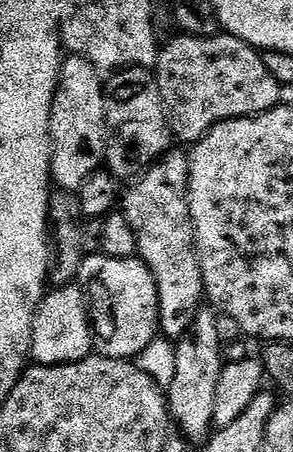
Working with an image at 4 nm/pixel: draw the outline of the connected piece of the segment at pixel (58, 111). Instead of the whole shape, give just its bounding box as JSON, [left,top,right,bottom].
[50,56,108,191]

